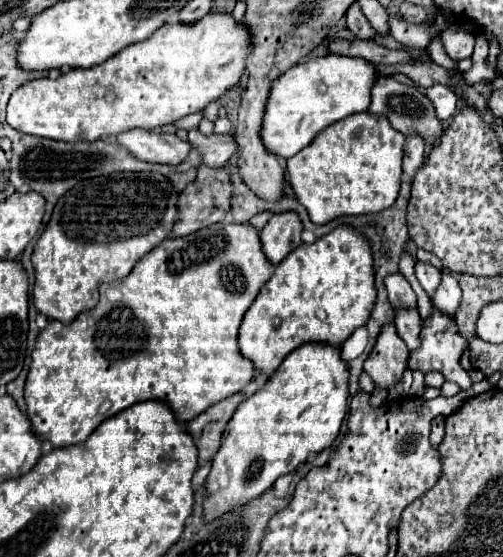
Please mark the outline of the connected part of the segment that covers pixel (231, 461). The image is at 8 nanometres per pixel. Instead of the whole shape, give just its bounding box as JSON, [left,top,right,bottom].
[204,343,348,521]

